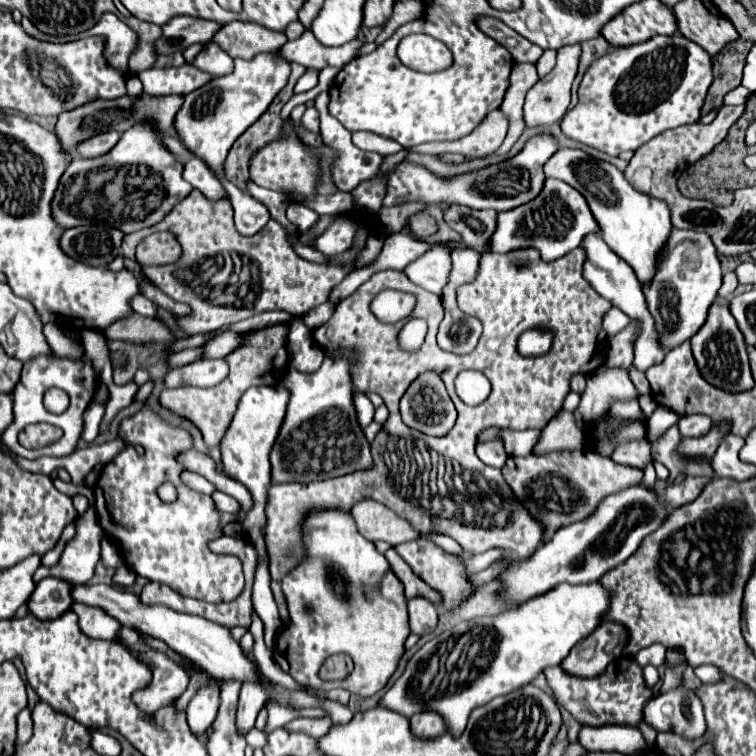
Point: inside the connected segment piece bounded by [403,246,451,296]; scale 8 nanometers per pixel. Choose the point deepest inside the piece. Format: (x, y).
(430, 272)

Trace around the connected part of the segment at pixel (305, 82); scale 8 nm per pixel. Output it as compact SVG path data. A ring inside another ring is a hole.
M307 70L307 72L297 80L297 84L295 84L295 92L305 92L305 90L313 88L313 86L317 84L317 76L319 76L317 70Z

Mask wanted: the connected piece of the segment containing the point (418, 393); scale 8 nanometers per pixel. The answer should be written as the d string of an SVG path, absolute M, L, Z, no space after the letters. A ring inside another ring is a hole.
M433 372L419 374L401 398L403 422L423 434L447 434L453 402L443 380Z

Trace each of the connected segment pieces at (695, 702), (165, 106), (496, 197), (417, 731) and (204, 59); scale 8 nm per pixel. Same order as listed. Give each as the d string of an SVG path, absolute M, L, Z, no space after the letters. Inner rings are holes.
M683 686L649 700L643 708L643 720L657 732L671 730L685 738L699 738L705 732L701 700Z
M143 92L141 96L121 96L121 100L91 100L91 104L81 104L79 108L73 108L73 112L63 112L55 126L55 132L65 150L73 150L77 142L83 142L105 130L125 132L127 128L131 128L131 124L137 124L141 118L151 120L155 128L167 132L173 126L175 114L181 108L183 99L183 96L147 96Z
M539 134L531 138L525 148L507 162L489 166L479 172L463 174L453 180L441 180L427 172L421 166L413 166L407 162L401 162L395 172L389 176L387 184L387 196L383 200L383 206L393 206L401 200L425 200L425 202L451 202L451 204L465 204L469 208L491 208L491 210L511 210L519 204L527 204L527 200L533 200L543 190L543 164L553 156L557 150L557 142L549 134Z
M421 712L411 718L411 734L419 740L439 738L445 732L443 718L435 712Z
M207 44L193 60L193 66L209 72L211 76L225 76L233 68L233 60L217 46L217 44Z

